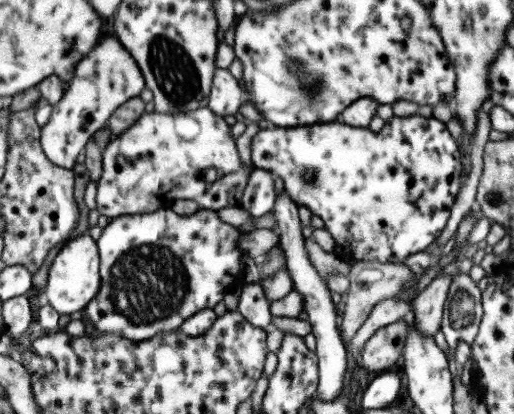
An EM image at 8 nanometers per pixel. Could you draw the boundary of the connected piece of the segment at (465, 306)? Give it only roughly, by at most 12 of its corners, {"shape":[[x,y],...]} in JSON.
{"shape":[[454,274],[441,330],[450,348],[471,345],[483,318],[481,290]]}

